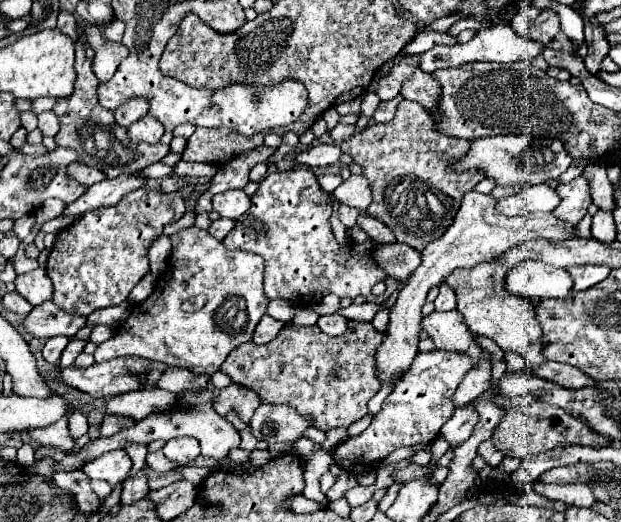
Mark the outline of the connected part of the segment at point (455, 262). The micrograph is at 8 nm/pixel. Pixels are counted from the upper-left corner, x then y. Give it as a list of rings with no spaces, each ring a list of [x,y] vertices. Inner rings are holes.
[[[474,190],[466,192],[462,198],[462,206],[454,218],[454,224],[446,230],[446,234],[440,240],[430,242],[422,250],[422,262],[420,266],[412,272],[408,282],[398,294],[398,300],[394,308],[390,310],[390,324],[386,330],[386,340],[376,352],[378,360],[378,378],[380,382],[384,380],[396,380],[400,374],[404,374],[414,356],[418,354],[418,332],[420,332],[420,322],[422,314],[420,308],[426,302],[426,294],[430,288],[440,286],[442,280],[456,268],[474,268],[480,262],[490,260],[492,256],[502,254],[504,250],[518,246],[526,240],[534,240],[538,236],[548,238],[552,242],[560,242],[566,238],[572,238],[576,226],[560,222],[552,214],[534,214],[534,216],[516,216],[516,218],[506,218],[496,212],[496,200],[488,194],[478,194]]]

